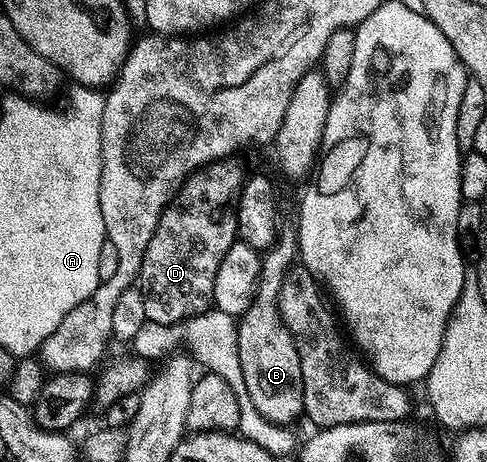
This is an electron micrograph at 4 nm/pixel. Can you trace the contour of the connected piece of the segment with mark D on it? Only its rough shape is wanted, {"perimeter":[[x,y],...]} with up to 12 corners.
{"perimeter":[[218,163],[160,215],[140,274],[144,315],[211,308],[238,240],[244,173]]}

